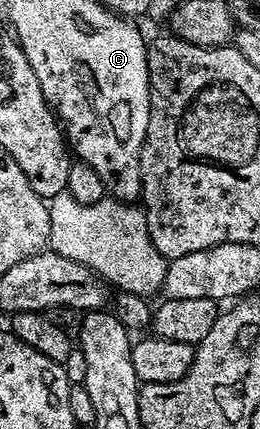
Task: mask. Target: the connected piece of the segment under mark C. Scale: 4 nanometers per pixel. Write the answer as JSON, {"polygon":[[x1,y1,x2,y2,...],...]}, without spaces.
{"polygon":[[131,20,124,25,104,25,104,29,108,29,108,33,104,33,104,41,96,41,96,45,92,45,92,53,96,53,96,57,92,57,92,73,96,73,96,77,92,77,92,81,84,81,84,89,92,89,92,93,88,93,88,101,80,101,80,105,60,101,57,109,64,109,59,120,75,156,98,171,104,180,105,190,115,200,132,203,140,193,142,150,148,139,152,110,148,45]]}

